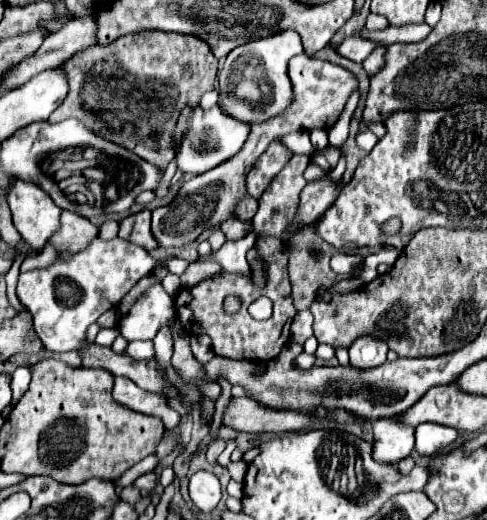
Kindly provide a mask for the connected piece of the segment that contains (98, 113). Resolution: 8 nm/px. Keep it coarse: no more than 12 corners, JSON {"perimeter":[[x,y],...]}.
{"perimeter":[[139,31],[61,65],[51,123],[165,169],[215,89],[203,39]]}

